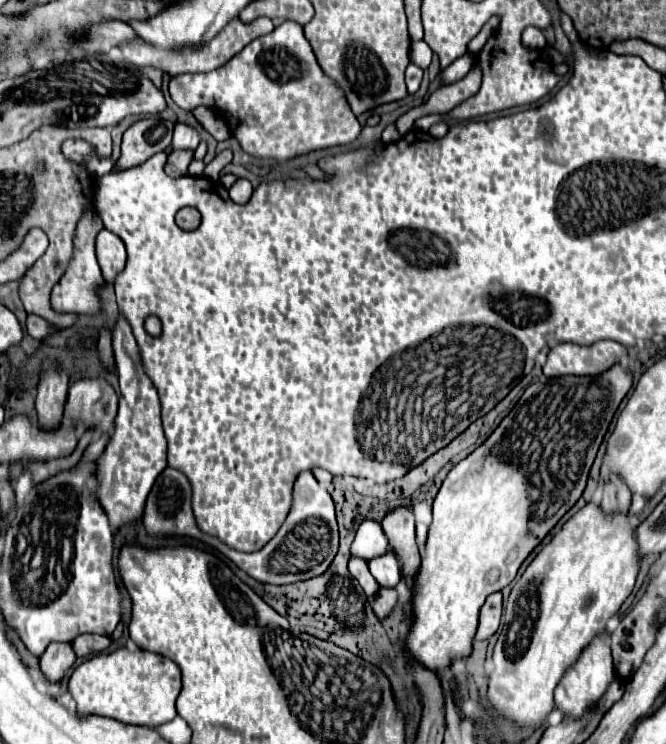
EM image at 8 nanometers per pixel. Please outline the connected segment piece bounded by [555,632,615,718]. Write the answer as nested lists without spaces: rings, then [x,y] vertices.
[[[601,632],[601,636],[595,636],[591,644],[579,654],[579,660],[567,672],[563,674],[563,680],[555,688],[555,704],[563,712],[563,716],[573,716],[579,718],[587,712],[587,706],[593,706],[595,702],[601,700],[605,694],[607,686],[613,682],[615,670],[613,670],[613,660],[611,660],[611,648],[609,648],[609,636]]]

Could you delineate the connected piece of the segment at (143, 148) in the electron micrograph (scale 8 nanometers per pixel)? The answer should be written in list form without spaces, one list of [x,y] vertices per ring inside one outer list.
[[[139,120],[125,134],[121,144],[121,158],[117,166],[121,170],[133,168],[149,160],[153,154],[167,150],[173,136],[173,122],[167,120]]]

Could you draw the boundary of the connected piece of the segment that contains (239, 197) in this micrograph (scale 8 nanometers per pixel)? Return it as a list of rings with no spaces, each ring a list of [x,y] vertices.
[[[237,180],[231,188],[229,188],[229,196],[235,200],[235,202],[247,202],[251,198],[251,192],[253,192],[253,186],[249,180]]]

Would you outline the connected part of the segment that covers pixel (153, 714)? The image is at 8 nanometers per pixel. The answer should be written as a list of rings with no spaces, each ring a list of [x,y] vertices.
[[[121,648],[97,654],[77,666],[69,678],[69,692],[77,702],[77,714],[81,716],[95,714],[125,724],[157,728],[177,716],[175,700],[181,692],[181,672],[169,658],[153,652],[129,652],[127,648]]]

